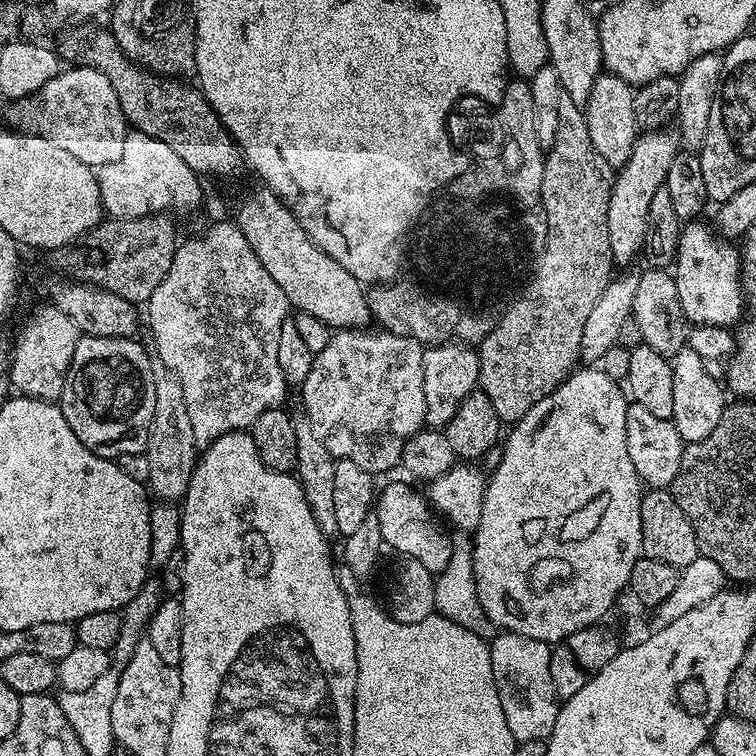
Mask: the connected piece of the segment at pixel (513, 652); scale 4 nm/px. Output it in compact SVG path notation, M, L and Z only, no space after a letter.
M513 632L499 633L490 642L491 669L494 670L494 686L502 702L502 714L506 714L506 726L517 742L524 740L547 741L554 730L561 701L550 682L551 645L544 640L527 638Z

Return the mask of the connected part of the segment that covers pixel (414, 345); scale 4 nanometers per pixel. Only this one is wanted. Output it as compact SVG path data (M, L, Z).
M341 328L331 333L329 341L326 343L326 348L314 356L313 366L310 367L310 374L307 375L302 385L302 392L304 392L302 407L304 413L308 416L308 421L314 430L314 434L318 434L318 442L322 442L322 446L326 446L326 450L330 450L332 456L335 456L337 460L355 462L357 466L362 466L362 470L379 474L379 472L390 471L392 467L395 469L399 465L406 442L415 432L419 432L425 427L426 401L422 376L422 358L425 345L420 344L414 338L402 338L393 332L383 330L372 331L362 328Z

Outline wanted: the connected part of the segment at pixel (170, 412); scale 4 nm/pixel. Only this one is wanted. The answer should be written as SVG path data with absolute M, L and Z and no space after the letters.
M156 366L152 369L154 378L154 414L148 427L148 444L142 453L148 459L148 480L146 488L157 501L183 501L190 486L190 478L196 469L198 449L194 442L194 430L190 426L190 414L186 410L186 398L182 386L171 370Z

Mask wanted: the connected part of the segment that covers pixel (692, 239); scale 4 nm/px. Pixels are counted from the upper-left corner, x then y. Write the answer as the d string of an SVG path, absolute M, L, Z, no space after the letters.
M688 222L680 229L674 261L678 302L689 325L705 324L731 329L744 314L744 292L740 288L740 254L735 243L701 222Z

